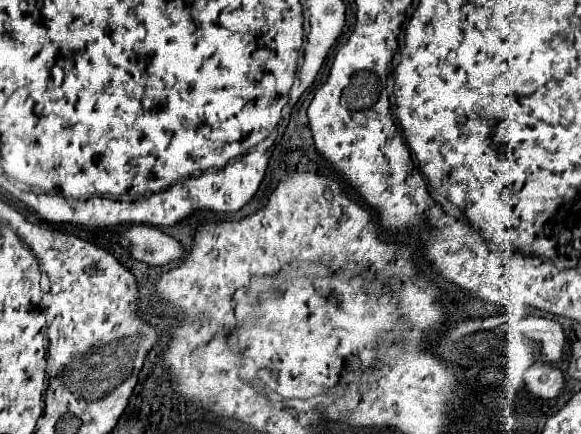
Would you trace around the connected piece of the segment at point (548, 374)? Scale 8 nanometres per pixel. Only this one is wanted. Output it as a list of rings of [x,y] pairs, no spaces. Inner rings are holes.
[[[533,364],[525,372],[525,386],[537,398],[555,400],[565,388],[565,376],[559,368],[553,368],[549,364]]]

